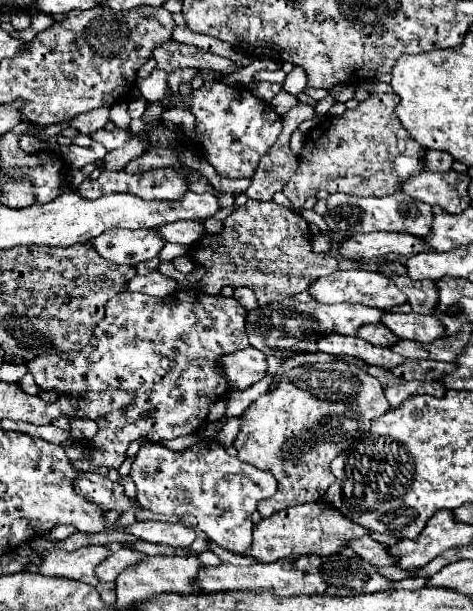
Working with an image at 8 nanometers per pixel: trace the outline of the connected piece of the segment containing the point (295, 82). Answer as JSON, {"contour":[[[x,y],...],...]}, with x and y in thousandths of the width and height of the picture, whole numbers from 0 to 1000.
{"contour":[[[624,110],[598,136],[598,149],[615,149],[615,155],[628,155],[645,146],[645,116],[636,116],[636,110]]]}

